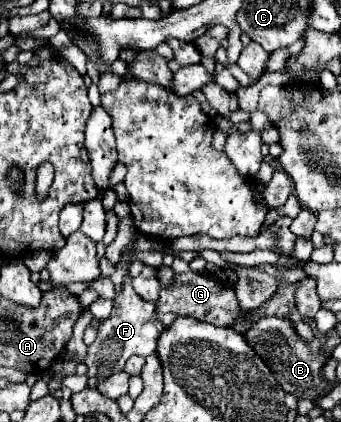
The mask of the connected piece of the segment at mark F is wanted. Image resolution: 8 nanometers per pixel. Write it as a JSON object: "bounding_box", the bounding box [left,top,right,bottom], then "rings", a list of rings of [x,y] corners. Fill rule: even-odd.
{"bounding_box":[84,275,164,387],"rings":[[[126,275],[120,293],[114,299],[114,309],[110,317],[100,325],[96,341],[88,347],[88,357],[84,363],[88,365],[88,385],[96,387],[106,377],[124,369],[124,363],[132,355],[148,355],[156,351],[156,339],[164,325],[156,321],[156,307],[152,301],[144,301],[136,291],[132,291],[132,277]]]}

